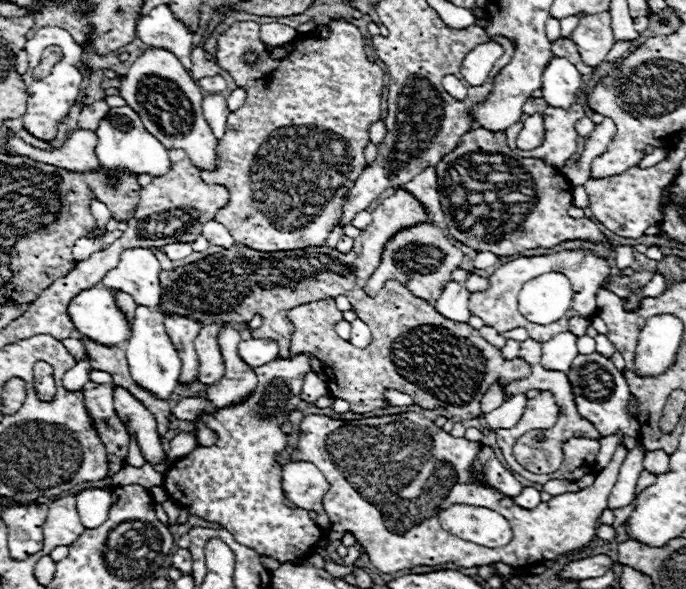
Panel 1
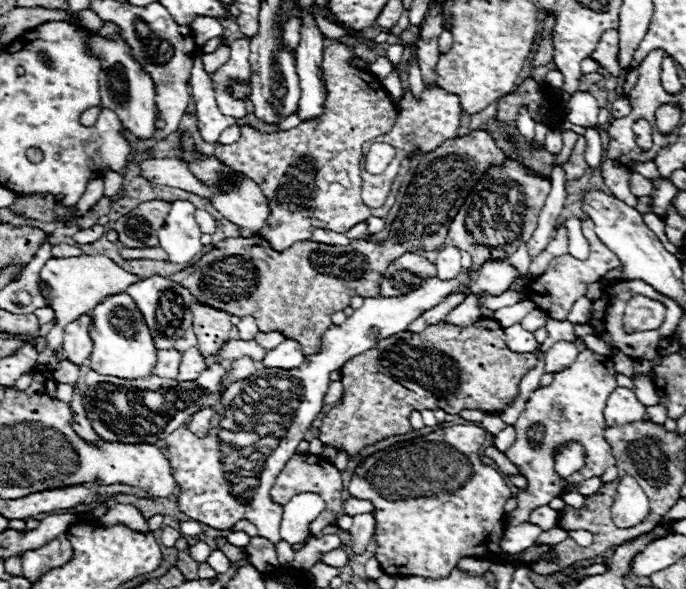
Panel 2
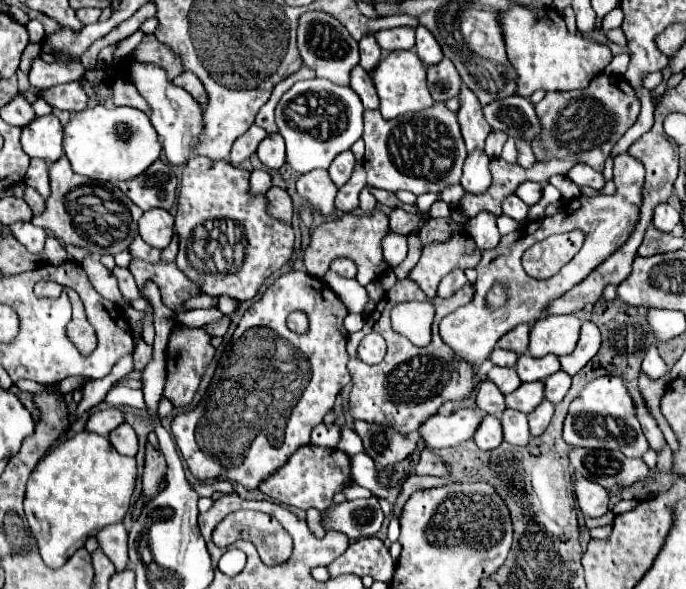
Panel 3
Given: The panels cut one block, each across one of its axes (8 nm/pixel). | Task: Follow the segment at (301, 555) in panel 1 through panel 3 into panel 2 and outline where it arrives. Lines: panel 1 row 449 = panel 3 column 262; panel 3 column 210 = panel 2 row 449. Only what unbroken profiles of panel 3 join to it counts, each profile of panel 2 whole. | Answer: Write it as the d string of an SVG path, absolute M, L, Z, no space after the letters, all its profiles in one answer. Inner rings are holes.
M506 260L486 262L482 270L472 276L464 270L458 278L448 282L442 282L440 278L426 278L416 290L402 296L366 298L364 306L354 310L344 324L332 324L322 334L320 350L306 356L304 366L298 366L296 370L272 370L260 366L252 378L234 382L234 386L230 386L226 396L222 396L220 404L214 408L216 414L210 422L206 438L199 438L187 428L180 428L168 438L156 442L162 454L170 460L172 476L180 486L180 494L176 496L178 510L214 530L230 530L238 520L248 520L258 528L262 538L278 544L282 540L278 532L282 506L270 498L270 490L286 462L296 454L296 446L304 440L304 434L316 420L316 414L322 410L324 396L330 386L330 372L342 370L348 360L374 348L376 342L406 330L412 320L436 306L460 284L470 282L474 294L486 292L498 296L514 278L516 272ZM228 470L232 470L232 478L228 478ZM232 490L236 490L234 500ZM232 502L236 504L236 510L232 508Z

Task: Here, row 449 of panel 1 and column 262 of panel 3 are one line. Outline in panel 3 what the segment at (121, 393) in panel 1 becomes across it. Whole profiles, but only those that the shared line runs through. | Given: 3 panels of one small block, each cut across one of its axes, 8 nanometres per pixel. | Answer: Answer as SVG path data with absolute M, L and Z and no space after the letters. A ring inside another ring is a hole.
M278 132L268 134L268 136L260 142L256 154L258 154L260 162L262 162L266 168L278 170L278 168L284 164L284 156L286 156L286 152L284 152L284 138L282 138Z

